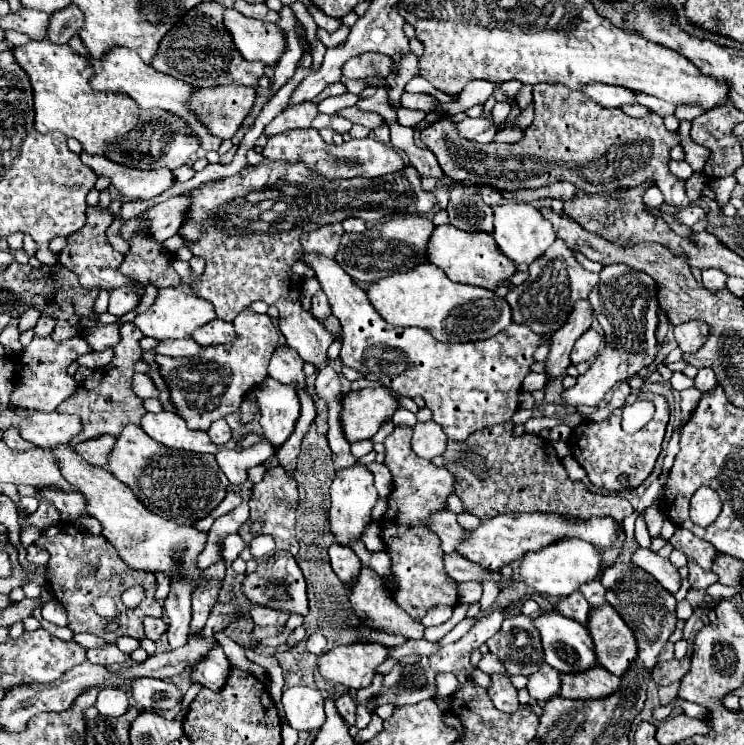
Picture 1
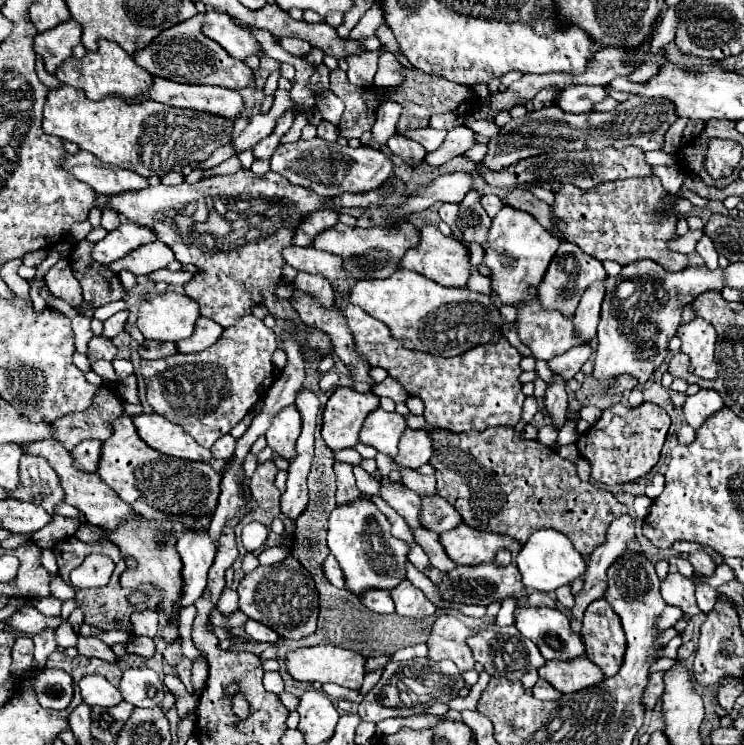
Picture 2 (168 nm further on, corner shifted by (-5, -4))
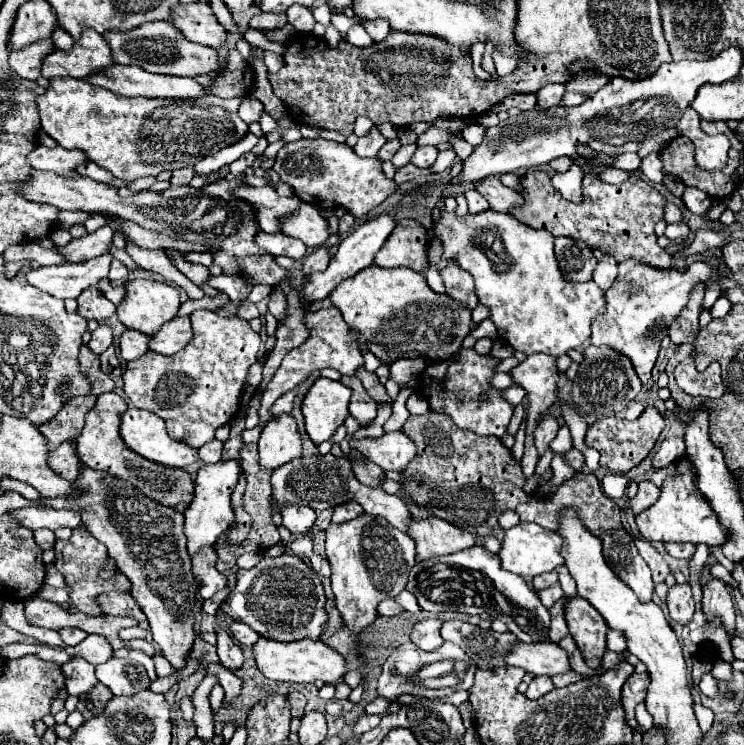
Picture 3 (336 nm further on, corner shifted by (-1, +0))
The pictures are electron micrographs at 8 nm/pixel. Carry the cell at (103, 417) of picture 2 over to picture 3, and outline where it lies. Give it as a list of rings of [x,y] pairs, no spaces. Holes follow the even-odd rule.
[[[80,396],[74,398],[70,404],[66,404],[50,422],[38,426],[38,432],[46,438],[48,450],[54,450],[62,442],[70,438],[78,438],[82,426],[84,426],[84,416],[86,412],[94,406],[96,398],[94,396]]]

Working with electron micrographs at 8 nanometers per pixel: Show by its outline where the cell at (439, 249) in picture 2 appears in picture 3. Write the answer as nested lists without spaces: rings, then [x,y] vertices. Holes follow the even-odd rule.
[[[410,218],[398,220],[394,232],[382,250],[378,250],[374,264],[380,268],[406,266],[422,272],[422,266],[426,266],[426,242],[422,242],[422,226]]]

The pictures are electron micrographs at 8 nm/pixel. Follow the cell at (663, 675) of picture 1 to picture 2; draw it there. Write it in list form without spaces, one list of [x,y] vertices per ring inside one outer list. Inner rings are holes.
[[[654,672],[650,676],[650,684],[648,684],[646,694],[642,698],[646,710],[652,710],[654,704],[656,704],[656,700],[662,696],[662,692],[664,692],[664,676],[666,676],[666,672]]]

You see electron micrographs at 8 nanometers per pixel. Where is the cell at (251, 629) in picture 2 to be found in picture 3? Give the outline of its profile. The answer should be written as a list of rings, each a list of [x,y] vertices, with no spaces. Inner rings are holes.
[[[232,622],[226,630],[230,630],[232,638],[242,644],[242,646],[254,646],[254,640],[258,640],[260,636],[254,634],[254,630],[250,630],[250,626],[246,624],[238,624],[238,622]]]

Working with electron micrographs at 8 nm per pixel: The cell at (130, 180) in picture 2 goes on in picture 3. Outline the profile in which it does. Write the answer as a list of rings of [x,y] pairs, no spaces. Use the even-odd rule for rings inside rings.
[[[36,144],[36,150],[28,152],[28,164],[36,170],[50,170],[62,176],[78,176],[74,170],[88,158],[84,154],[78,154],[76,150],[66,148],[46,148],[42,144]]]

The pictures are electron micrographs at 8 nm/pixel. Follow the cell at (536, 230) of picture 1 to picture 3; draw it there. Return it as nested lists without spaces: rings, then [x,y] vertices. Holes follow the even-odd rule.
[[[444,200],[436,204],[440,216],[426,228],[428,240],[438,238],[444,248],[444,256],[436,262],[436,268],[444,270],[452,262],[470,272],[478,302],[490,310],[488,318],[514,350],[562,356],[572,348],[580,348],[590,338],[592,320],[606,310],[604,290],[594,280],[568,282],[562,276],[550,232],[534,230],[506,212],[486,210],[460,218],[446,214]]]

